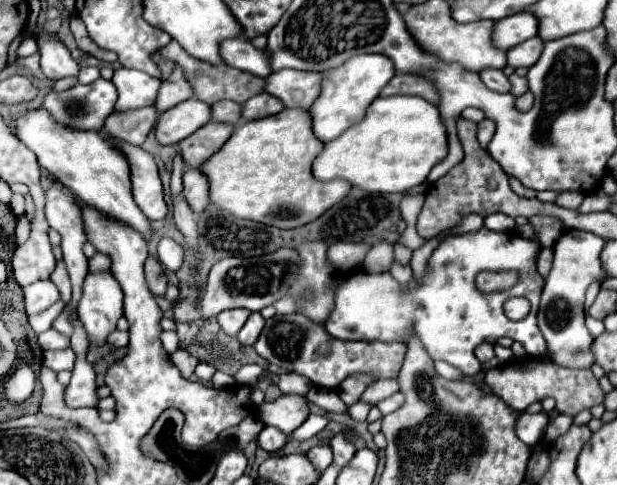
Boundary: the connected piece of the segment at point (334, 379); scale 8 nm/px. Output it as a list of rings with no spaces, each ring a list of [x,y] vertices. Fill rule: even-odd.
[[[278,314],[266,320],[266,326],[254,348],[262,358],[278,366],[282,372],[302,374],[310,378],[314,386],[326,390],[336,390],[340,382],[344,382],[344,378],[356,374],[368,374],[376,380],[392,380],[398,376],[406,354],[404,344],[336,340],[326,332],[324,326],[316,326],[316,322],[304,318],[304,314]]]

